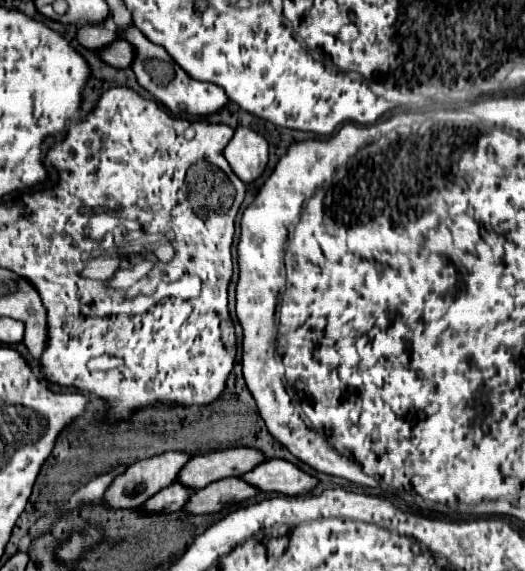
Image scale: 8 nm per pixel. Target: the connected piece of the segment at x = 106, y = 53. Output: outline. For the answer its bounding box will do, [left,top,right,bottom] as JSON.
[97,39,133,69]

